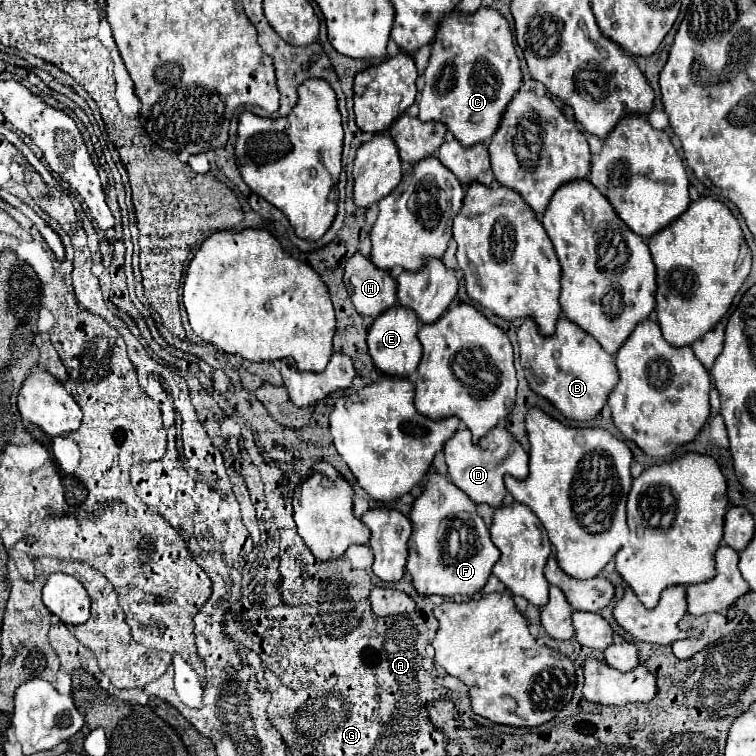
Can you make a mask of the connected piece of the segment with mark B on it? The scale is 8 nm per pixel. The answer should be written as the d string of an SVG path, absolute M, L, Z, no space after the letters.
M526 318L518 328L518 344L520 364L536 394L548 398L566 418L572 420L592 420L600 414L610 390L618 382L618 370L614 356L606 354L590 334L580 326L574 326L568 318L560 318L556 332L552 336L544 336L540 334L538 324L532 318Z

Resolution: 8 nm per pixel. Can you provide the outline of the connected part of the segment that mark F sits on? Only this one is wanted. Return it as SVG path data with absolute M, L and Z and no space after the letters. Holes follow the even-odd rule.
M436 470L426 472L426 486L422 494L414 500L410 510L412 522L412 536L408 542L408 564L406 570L412 574L412 584L420 594L440 594L452 598L454 594L476 594L488 580L492 566L496 564L500 552L490 540L488 526L476 514L476 504L458 490L446 476L438 474ZM452 518L460 520L460 546L452 552L440 540L440 526L442 522L450 522ZM436 530L436 532L434 532Z

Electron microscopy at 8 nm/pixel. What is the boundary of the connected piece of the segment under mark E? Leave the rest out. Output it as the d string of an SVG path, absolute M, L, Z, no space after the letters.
M392 306L386 312L382 312L370 326L368 330L368 352L374 360L374 366L382 372L382 374L390 374L390 376L410 376L422 356L422 346L416 338L418 332L418 316L414 316L412 310L406 310L404 306Z

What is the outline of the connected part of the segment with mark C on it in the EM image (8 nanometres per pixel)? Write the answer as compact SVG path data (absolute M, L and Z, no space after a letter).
M480 8L474 14L450 12L442 18L436 38L432 42L432 56L428 68L424 72L424 88L420 92L420 114L422 122L438 120L448 126L454 138L464 144L472 146L478 142L488 142L498 128L498 118L502 118L502 110L506 110L506 102L514 98L516 90L520 88L522 74L520 74L520 60L516 56L514 38L510 30L510 22L494 8Z

